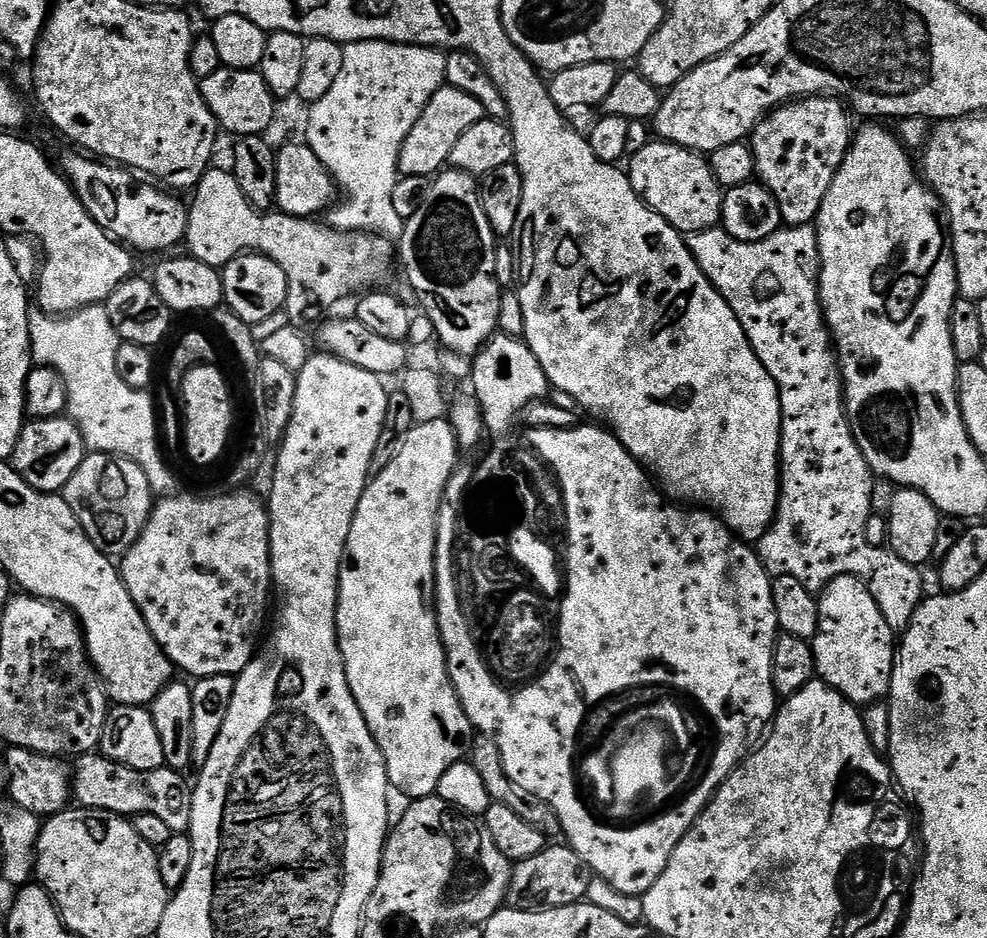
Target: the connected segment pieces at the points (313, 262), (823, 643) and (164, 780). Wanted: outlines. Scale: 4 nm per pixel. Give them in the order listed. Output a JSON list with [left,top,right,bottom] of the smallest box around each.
[[186,166,394,322],[811,576,898,706],[72,754,192,834]]

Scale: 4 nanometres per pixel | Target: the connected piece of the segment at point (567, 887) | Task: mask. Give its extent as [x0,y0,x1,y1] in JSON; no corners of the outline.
[507,843,589,912]

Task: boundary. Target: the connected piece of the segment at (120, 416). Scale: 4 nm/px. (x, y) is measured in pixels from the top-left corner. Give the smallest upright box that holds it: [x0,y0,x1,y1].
[29,306,176,498]

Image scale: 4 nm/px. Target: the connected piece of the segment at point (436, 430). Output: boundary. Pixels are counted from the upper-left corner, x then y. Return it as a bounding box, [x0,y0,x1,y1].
[336,419,474,801]

